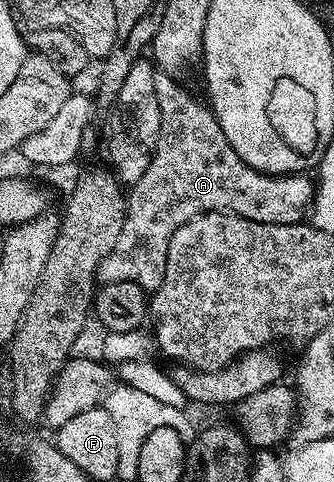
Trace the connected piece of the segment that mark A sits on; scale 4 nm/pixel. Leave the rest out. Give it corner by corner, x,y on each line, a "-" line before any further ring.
164,71
157,72
154,79
158,111
162,111
158,143
152,152
150,167
142,171
142,179
138,179
138,183
131,186
127,194
122,235
118,235
118,243
114,243
110,255
102,259
98,274
101,282
133,281
145,291
155,291
166,275
166,255
170,239
174,231
178,231
178,227
182,227
190,219
203,213
221,212
236,213
258,223
294,225
305,220
316,195
316,186
311,176
259,173
254,167
238,159
238,151
234,151
234,147
226,143
226,135
222,135
222,127
218,127
218,119
211,108
201,98
200,102
186,86
179,85
176,80
175,76

